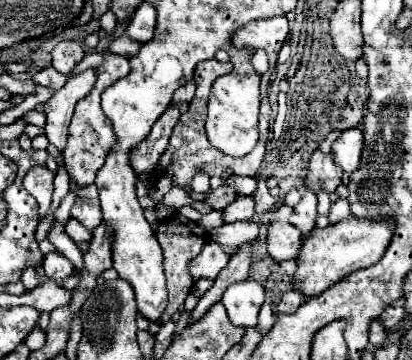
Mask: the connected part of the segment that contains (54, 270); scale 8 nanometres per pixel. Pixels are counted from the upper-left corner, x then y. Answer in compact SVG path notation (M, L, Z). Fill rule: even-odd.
M49 252L43 260L43 270L45 270L47 278L61 280L61 278L67 278L73 274L73 264L61 252Z

